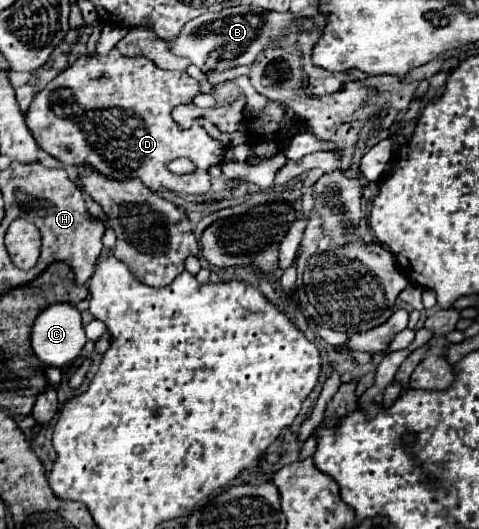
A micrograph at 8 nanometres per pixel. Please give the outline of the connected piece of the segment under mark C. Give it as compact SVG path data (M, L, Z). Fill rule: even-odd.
M54 303L38 315L38 321L32 329L32 349L34 355L48 367L66 367L70 365L84 349L86 335L80 321L80 311L68 303Z

